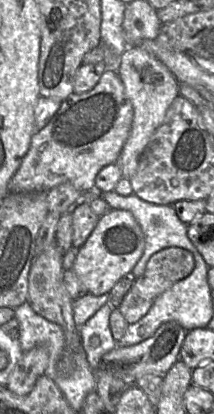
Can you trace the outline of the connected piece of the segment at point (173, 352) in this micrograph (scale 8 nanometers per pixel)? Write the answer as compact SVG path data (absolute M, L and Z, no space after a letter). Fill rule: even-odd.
M175 321L163 323L148 339L132 346L116 346L100 359L95 370L95 378L99 375L111 375L122 378L127 385L134 384L137 377L145 374L165 375L179 360L181 346L188 331Z

